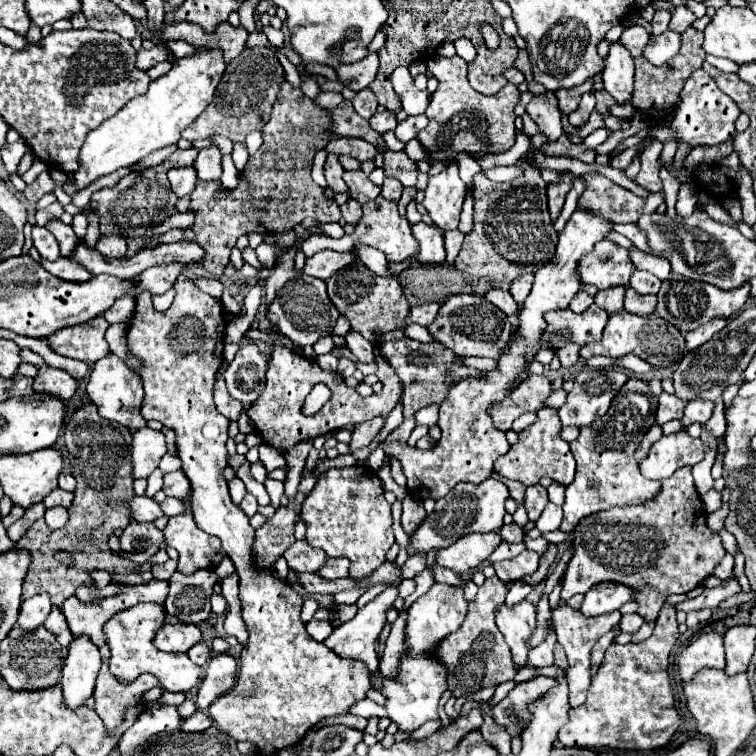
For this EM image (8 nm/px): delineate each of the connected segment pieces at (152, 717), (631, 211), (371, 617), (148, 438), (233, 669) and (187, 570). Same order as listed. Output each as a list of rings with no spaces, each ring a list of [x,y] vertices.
[[[162,705],[162,707],[148,707],[136,723],[124,733],[124,737],[118,743],[118,749],[122,755],[134,755],[146,739],[150,739],[156,733],[166,733],[178,729],[182,723],[182,717],[178,713],[176,705]]]
[[[594,171],[584,173],[582,179],[586,181],[586,187],[578,197],[578,209],[584,209],[612,223],[636,223],[640,215],[654,213],[656,207],[664,203],[664,193],[638,197]]]
[[[388,587],[384,593],[380,593],[374,601],[370,601],[368,605],[360,607],[356,617],[352,621],[346,621],[342,625],[338,625],[338,629],[334,629],[326,639],[324,639],[324,645],[328,649],[332,649],[336,655],[340,657],[346,657],[346,659],[358,659],[362,663],[366,663],[366,667],[376,673],[378,671],[378,655],[376,655],[376,639],[386,623],[386,609],[392,607],[394,599],[398,597],[398,589],[396,587]]]
[[[142,427],[132,435],[132,477],[146,479],[166,453],[166,441],[160,431]]]
[[[228,653],[214,655],[208,663],[206,677],[196,697],[196,705],[200,709],[208,709],[212,701],[216,701],[220,695],[226,695],[236,685],[236,675],[238,675],[238,663],[232,655]]]
[[[184,501],[186,511],[182,515],[170,517],[164,533],[166,544],[178,552],[177,571],[184,575],[192,575],[194,571],[216,567],[224,557],[224,549],[220,539],[200,531],[192,519],[190,501]]]

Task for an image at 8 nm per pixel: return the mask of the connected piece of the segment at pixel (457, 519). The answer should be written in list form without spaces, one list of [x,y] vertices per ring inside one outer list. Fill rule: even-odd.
[[[486,479],[480,485],[474,483],[458,483],[444,499],[436,501],[434,513],[426,515],[420,527],[408,537],[408,557],[422,553],[426,555],[432,549],[444,549],[456,543],[460,537],[468,533],[488,533],[498,531],[502,527],[502,517],[506,513],[504,501],[510,497],[508,487],[498,479]]]

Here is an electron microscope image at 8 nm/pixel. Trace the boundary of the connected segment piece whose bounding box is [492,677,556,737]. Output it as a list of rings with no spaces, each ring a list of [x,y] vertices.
[[[536,677],[526,683],[516,685],[504,701],[500,701],[492,709],[492,717],[496,723],[510,727],[510,735],[516,737],[522,733],[526,723],[530,721],[528,705],[534,703],[538,697],[542,697],[550,687],[554,687],[556,681],[552,677]]]

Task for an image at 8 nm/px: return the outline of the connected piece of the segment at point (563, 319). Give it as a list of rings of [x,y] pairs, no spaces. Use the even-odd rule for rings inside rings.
[[[592,305],[584,313],[574,313],[570,309],[548,311],[544,319],[548,321],[548,327],[544,329],[544,335],[540,335],[542,347],[560,351],[570,341],[578,343],[580,347],[600,341],[608,315],[600,307]]]

